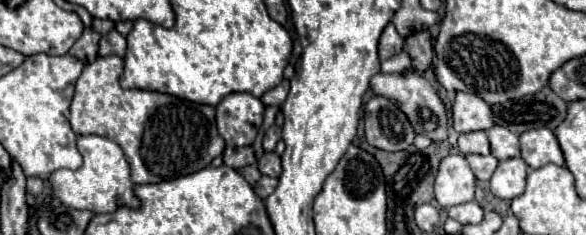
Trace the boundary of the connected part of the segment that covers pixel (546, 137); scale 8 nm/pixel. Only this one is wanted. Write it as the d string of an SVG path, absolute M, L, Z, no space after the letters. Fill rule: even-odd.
M541 127L541 129L525 131L521 133L519 141L521 141L521 157L531 169L539 169L547 163L565 165L563 151L551 129Z

